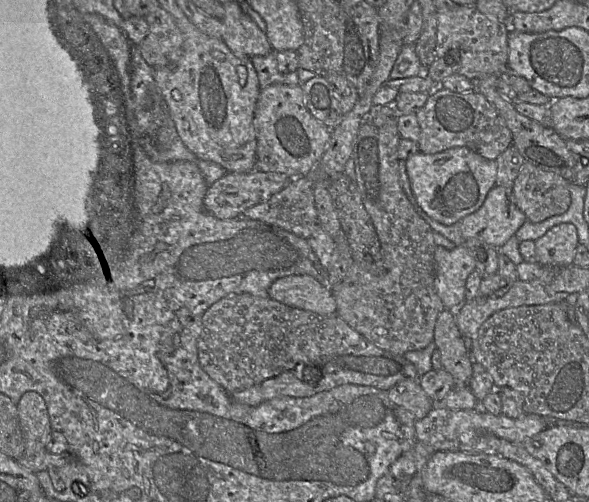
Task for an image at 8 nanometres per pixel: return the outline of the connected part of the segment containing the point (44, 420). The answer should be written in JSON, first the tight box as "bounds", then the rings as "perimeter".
{"bounds":[17,392,53,457],"perimeter":[[[27,392],[17,408],[24,438],[24,455],[32,457],[48,452],[53,430],[45,400],[38,393]]]}

